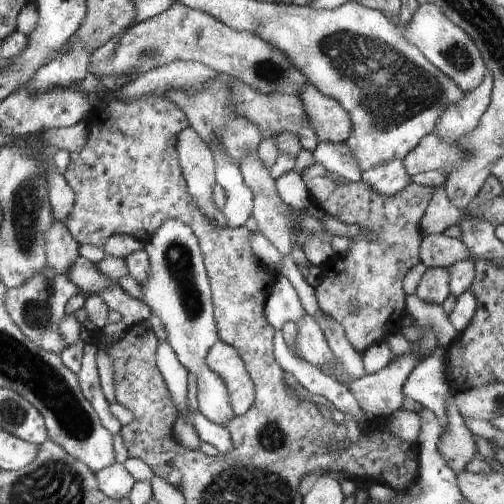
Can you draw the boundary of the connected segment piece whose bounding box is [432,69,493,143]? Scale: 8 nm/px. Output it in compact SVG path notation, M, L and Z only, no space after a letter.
M488 69L483 82L474 88L458 105L448 108L437 121L435 133L444 141L453 143L465 133L472 131L488 109L493 90L493 77Z

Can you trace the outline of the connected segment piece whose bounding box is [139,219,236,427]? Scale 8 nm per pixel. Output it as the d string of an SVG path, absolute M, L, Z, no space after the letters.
M179 219L165 221L153 235L152 243L146 246L149 261L149 274L145 282L139 284L141 300L148 306L151 314L155 314L168 335L167 342L176 354L179 364L188 372L194 374L198 385L199 412L211 422L226 427L227 423L236 417L229 404L225 383L206 365L206 358L210 348L219 342L217 327L213 316L213 303L209 279L203 264L203 255L192 230Z

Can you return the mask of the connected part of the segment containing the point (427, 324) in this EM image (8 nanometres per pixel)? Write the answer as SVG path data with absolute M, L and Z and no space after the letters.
M416 294L405 296L405 310L420 328L431 329L436 335L439 347L448 347L448 338L459 337L462 330L456 329L441 305L428 303Z

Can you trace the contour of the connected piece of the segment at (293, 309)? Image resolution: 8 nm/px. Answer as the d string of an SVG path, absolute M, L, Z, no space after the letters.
M277 275L275 278L275 284L265 303L264 313L266 321L274 330L281 330L289 321L295 324L306 315L297 293L282 275Z

